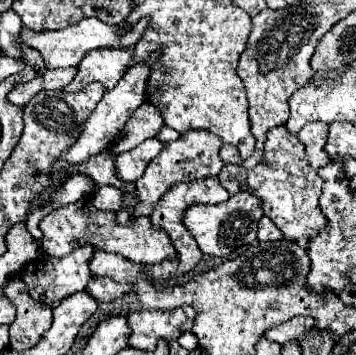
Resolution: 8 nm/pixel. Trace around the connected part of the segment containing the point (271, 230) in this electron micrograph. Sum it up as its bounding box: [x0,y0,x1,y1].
[259,217,283,241]

